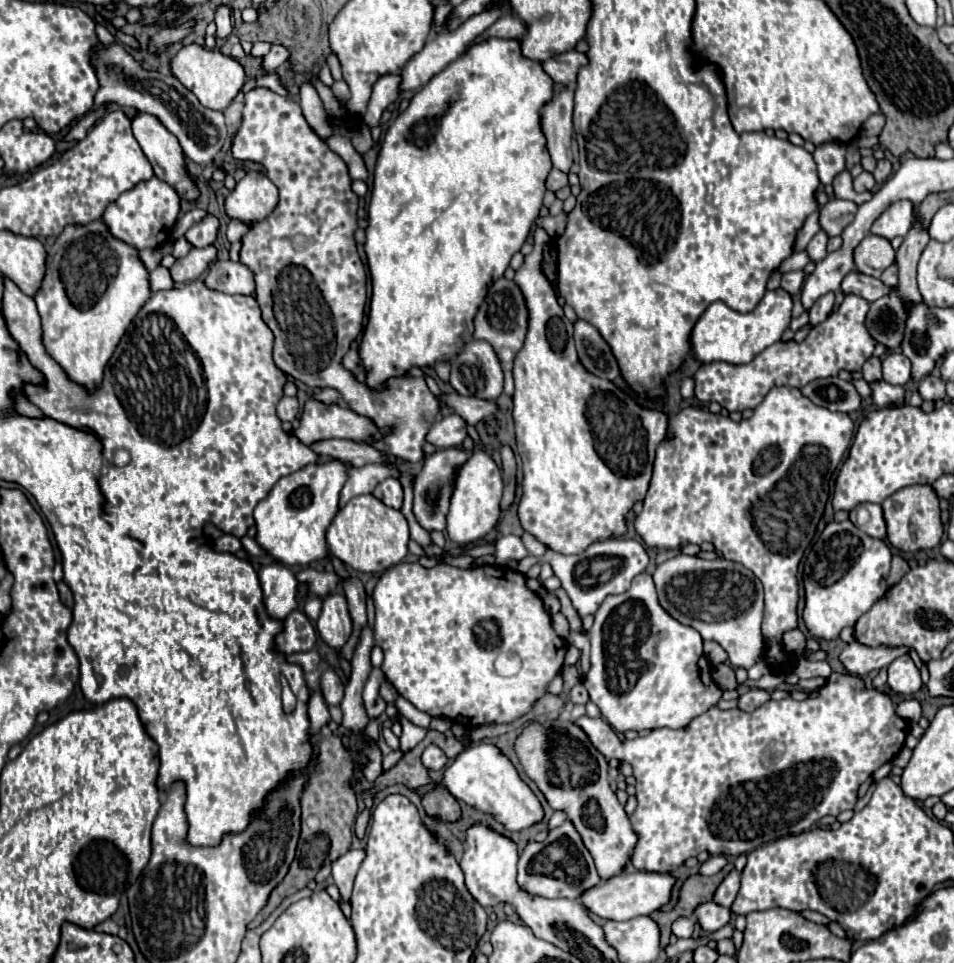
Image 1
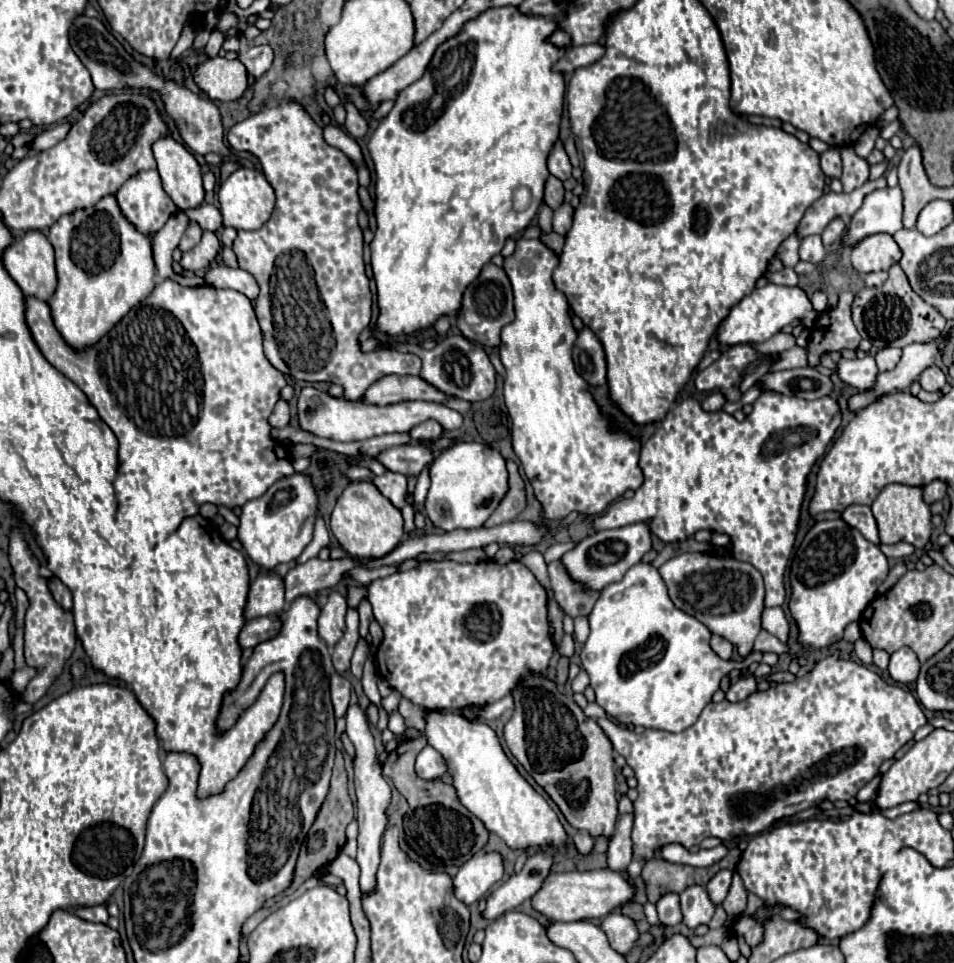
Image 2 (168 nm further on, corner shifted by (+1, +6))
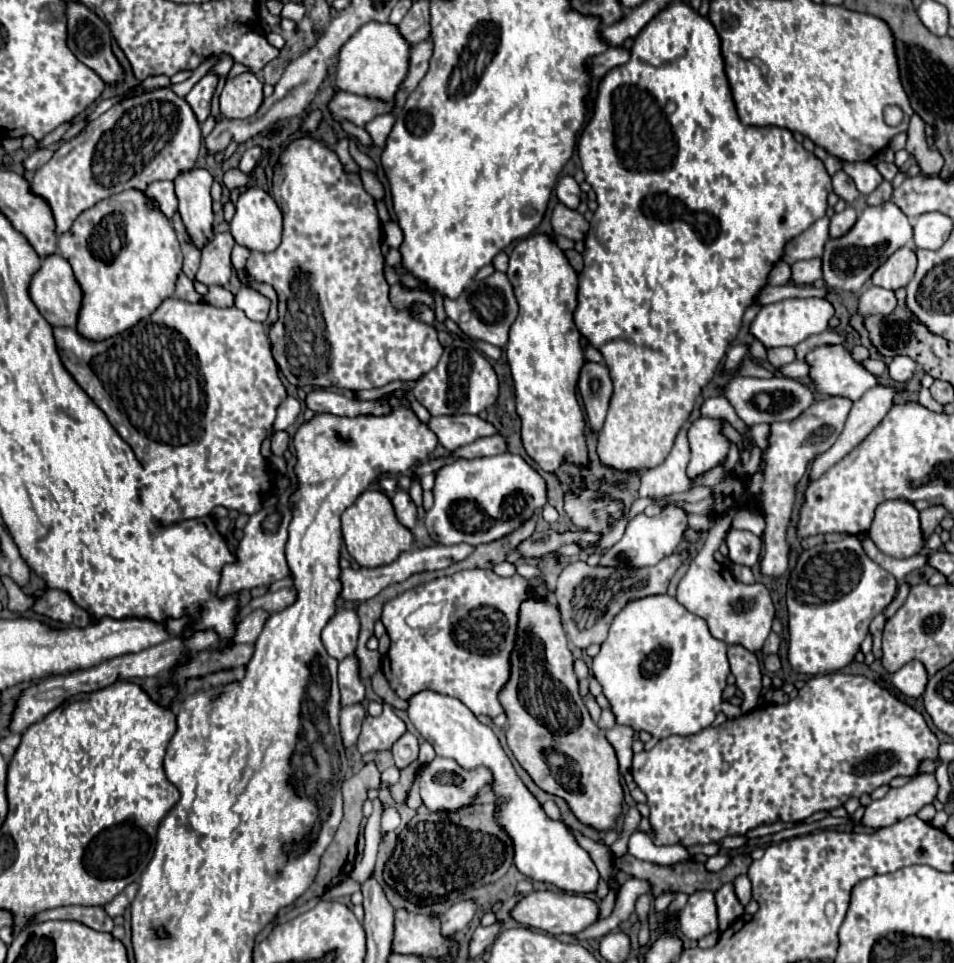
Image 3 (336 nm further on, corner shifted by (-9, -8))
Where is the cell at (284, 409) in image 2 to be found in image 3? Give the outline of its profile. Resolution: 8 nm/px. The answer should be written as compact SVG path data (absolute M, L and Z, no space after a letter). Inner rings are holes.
M275 432L271 438L271 452L275 456L283 456L283 452L289 448L289 434L287 432Z

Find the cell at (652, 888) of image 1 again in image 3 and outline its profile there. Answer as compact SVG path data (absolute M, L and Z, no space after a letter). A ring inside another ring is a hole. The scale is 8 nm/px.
M551 890L545 892L531 892L523 896L513 908L511 908L511 918L515 918L521 926L527 928L537 928L547 934L577 934L585 930L589 924L597 922L599 916L599 906L589 900L587 896L577 896L577 894L557 894Z

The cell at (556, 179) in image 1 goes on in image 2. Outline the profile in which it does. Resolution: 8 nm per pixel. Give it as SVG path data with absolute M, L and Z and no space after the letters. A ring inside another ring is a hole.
M549 176L545 182L545 202L555 210L563 202L563 182L555 176Z

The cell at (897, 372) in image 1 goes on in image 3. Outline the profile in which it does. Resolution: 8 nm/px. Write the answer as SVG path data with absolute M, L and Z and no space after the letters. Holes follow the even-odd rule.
M895 356L889 364L889 374L897 382L909 382L917 374L917 364L909 356Z

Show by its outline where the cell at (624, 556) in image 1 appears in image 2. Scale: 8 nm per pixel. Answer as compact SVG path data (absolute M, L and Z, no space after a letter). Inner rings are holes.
M629 524L615 530L601 530L593 536L583 538L569 552L561 556L561 564L565 566L571 580L583 586L583 592L599 592L607 584L623 580L625 572L641 562L641 558L651 550L651 532L645 524Z

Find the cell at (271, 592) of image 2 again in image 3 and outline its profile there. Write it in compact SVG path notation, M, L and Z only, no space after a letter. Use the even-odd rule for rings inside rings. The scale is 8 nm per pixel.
M253 610L249 616L245 616L235 628L233 642L235 644L239 644L239 642L253 644L261 634L261 626L265 624L265 618L269 618L269 612L265 612L265 610Z

